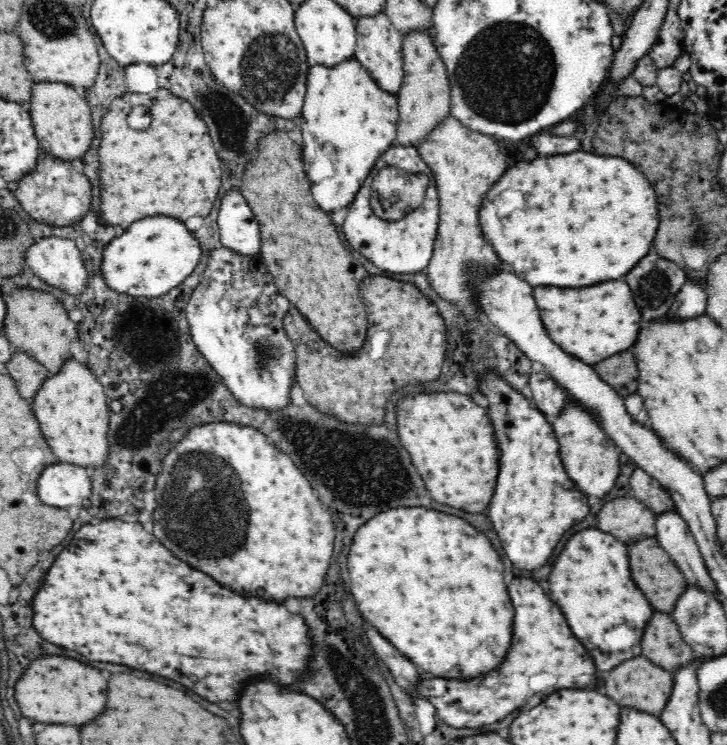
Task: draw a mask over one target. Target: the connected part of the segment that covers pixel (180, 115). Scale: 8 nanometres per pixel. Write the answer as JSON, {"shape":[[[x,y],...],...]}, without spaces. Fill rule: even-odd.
{"shape":[[[156,88],[148,94],[126,92],[112,100],[101,124],[104,222],[126,228],[144,216],[168,214],[188,220],[192,216],[210,214],[222,186],[222,168],[208,126],[188,100],[164,88]],[[140,102],[148,102],[152,122],[144,130],[134,130],[128,126],[128,114]]]}

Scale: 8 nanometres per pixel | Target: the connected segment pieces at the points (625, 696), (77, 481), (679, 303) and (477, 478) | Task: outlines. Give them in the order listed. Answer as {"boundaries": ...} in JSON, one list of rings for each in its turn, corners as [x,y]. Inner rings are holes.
{"boundaries":[[[[636,656],[604,676],[604,692],[622,708],[634,708],[661,718],[662,710],[673,691],[673,673],[654,665],[643,656]]],[[[55,463],[38,480],[38,494],[44,504],[66,510],[84,504],[92,494],[92,480],[81,466]]],[[[688,278],[686,284],[673,299],[672,308],[666,318],[676,320],[676,322],[680,322],[680,320],[686,322],[686,320],[704,315],[707,303],[707,294],[703,291],[704,285],[704,279],[690,281]]],[[[459,393],[406,398],[398,408],[400,440],[410,452],[432,498],[470,514],[486,510],[500,470],[500,450],[494,424],[484,408]]]]}

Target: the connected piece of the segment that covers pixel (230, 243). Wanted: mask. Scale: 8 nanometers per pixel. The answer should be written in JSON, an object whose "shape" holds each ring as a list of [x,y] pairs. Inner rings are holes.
{"shape":[[[230,192],[218,213],[219,238],[221,246],[242,256],[259,258],[261,254],[258,222],[254,220],[248,204],[238,192]]]}

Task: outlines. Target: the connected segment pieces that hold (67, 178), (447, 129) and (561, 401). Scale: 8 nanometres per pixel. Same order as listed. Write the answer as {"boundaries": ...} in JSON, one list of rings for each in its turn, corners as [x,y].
{"boundaries":[[[[42,152],[34,172],[26,174],[14,188],[19,204],[36,222],[48,226],[72,226],[78,224],[90,212],[92,206],[92,184],[86,176],[79,174],[70,161],[64,161]]],[[[448,116],[428,134],[428,138],[418,146],[418,152],[434,173],[440,207],[434,252],[426,268],[428,284],[438,298],[457,308],[457,314],[466,322],[482,321],[485,314],[482,303],[478,301],[480,295],[476,291],[476,279],[472,276],[490,276],[506,270],[506,266],[502,266],[494,247],[484,237],[478,212],[488,190],[492,190],[506,172],[504,156],[500,154],[494,137],[468,129],[453,116]]],[[[546,374],[530,375],[530,382],[527,394],[532,400],[532,404],[544,416],[548,418],[558,418],[558,414],[564,410],[566,394],[562,392],[561,386]]]]}

